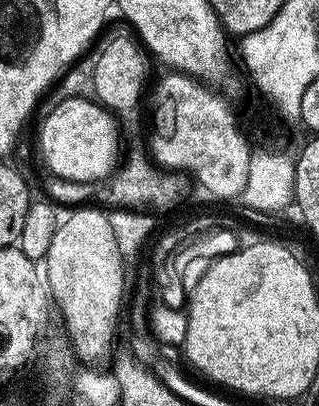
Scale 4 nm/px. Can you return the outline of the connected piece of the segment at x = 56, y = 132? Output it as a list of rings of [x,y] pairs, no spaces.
[[[67,96],[53,105],[40,124],[40,156],[51,175],[57,180],[87,184],[111,177],[122,156],[122,132],[116,117],[87,96]]]

